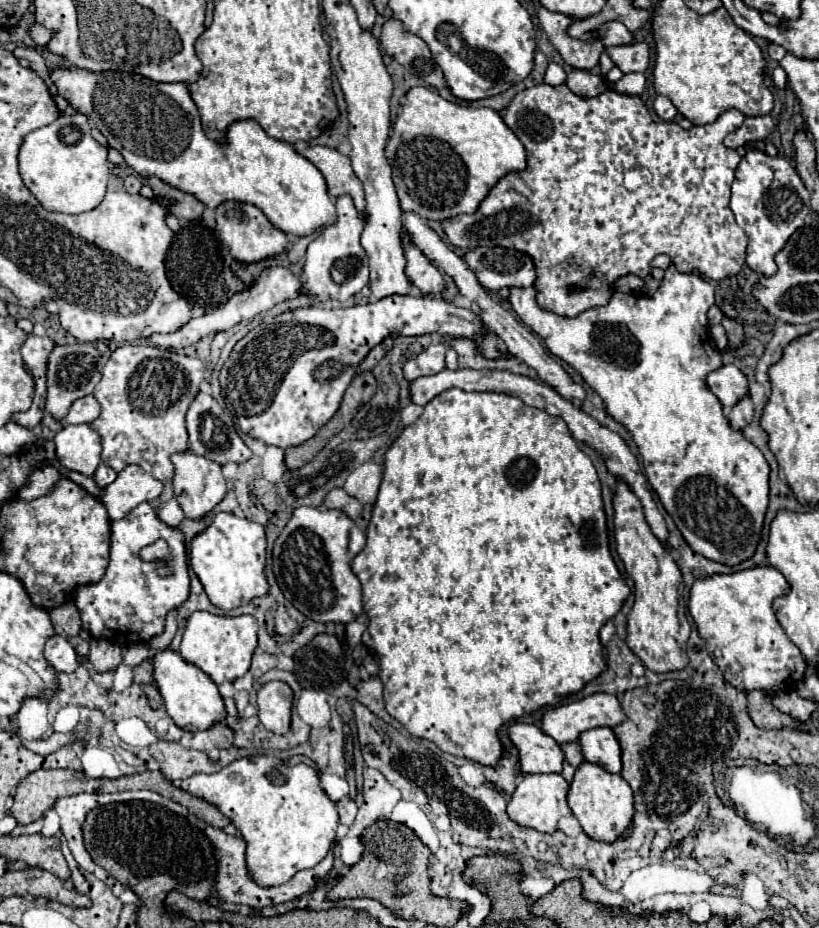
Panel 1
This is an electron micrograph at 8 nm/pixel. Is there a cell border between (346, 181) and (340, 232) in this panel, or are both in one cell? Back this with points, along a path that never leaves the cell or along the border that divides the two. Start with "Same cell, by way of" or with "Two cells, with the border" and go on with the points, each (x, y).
Two cells, with the border (334, 200), (338, 199), (339, 197), (342, 197), (343, 195), (351, 196), (352, 200), (354, 201), (354, 206), (358, 211), (358, 216), (363, 221)

